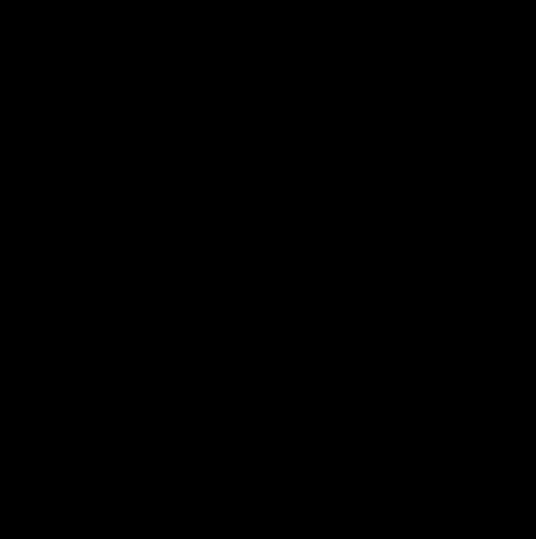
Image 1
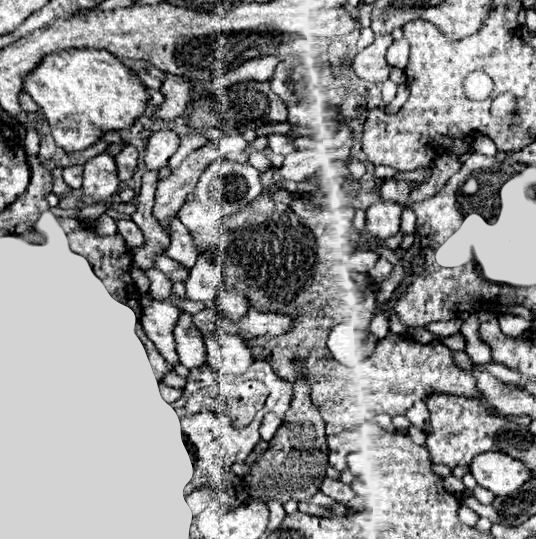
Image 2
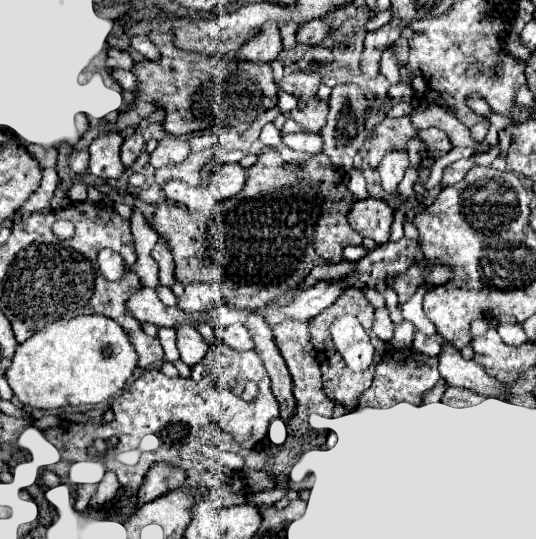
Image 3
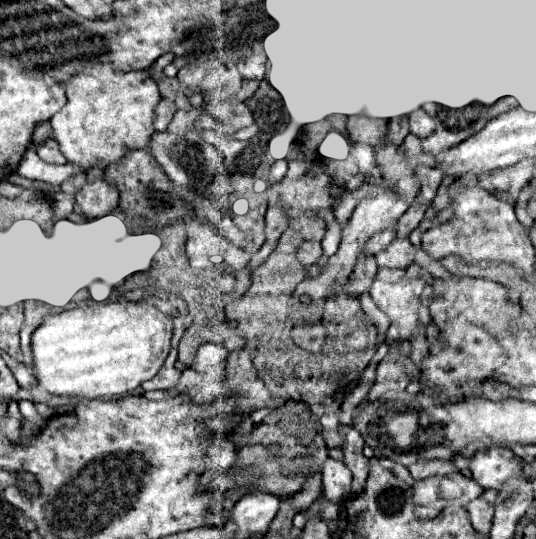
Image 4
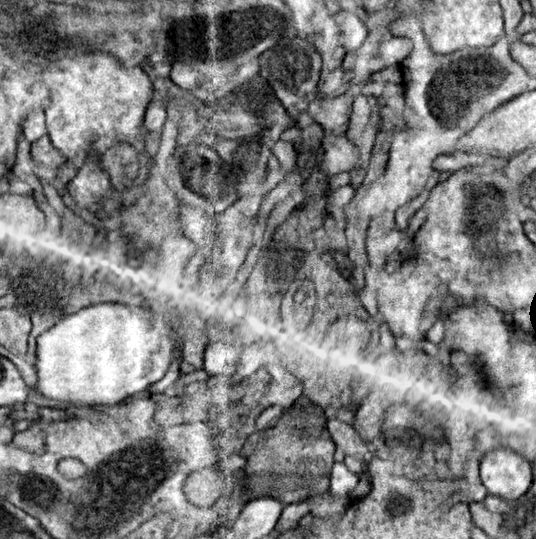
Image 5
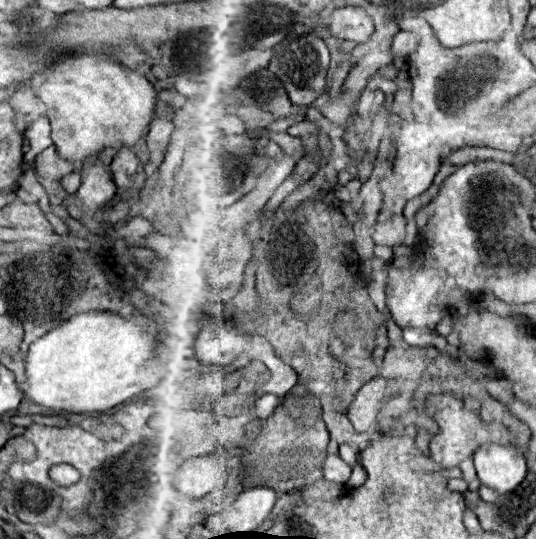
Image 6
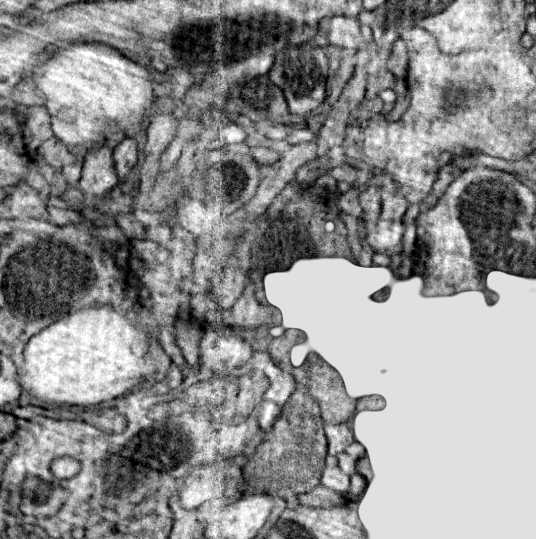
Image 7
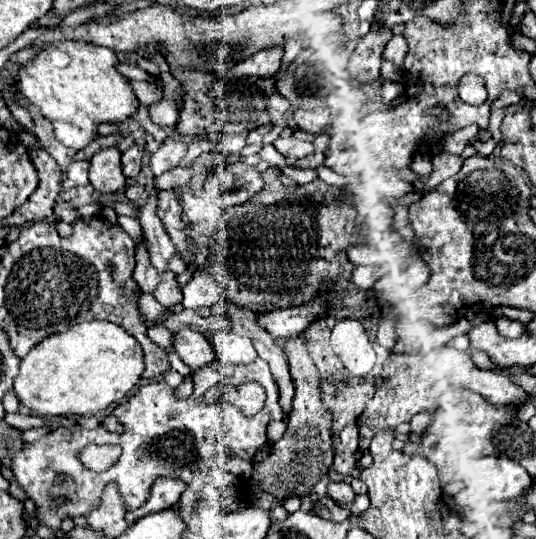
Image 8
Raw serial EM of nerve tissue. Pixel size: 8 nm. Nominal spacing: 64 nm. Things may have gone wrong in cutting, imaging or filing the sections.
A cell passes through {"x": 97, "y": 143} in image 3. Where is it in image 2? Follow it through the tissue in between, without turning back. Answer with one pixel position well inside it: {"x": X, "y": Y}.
{"x": 100, "y": 175}

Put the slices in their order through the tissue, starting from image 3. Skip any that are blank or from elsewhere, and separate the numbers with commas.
3, 8, 2, 7, 6, 5, 4

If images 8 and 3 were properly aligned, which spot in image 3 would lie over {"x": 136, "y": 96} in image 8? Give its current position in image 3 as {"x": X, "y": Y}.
{"x": 133, "y": 88}

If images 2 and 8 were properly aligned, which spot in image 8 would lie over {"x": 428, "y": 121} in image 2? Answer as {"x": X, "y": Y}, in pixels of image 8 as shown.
{"x": 425, "y": 121}

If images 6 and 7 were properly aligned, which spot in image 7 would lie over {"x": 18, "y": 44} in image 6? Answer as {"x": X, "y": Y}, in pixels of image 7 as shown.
{"x": 19, "y": 36}

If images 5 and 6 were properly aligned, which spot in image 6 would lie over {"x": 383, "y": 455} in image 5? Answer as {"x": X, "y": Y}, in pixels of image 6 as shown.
{"x": 377, "y": 445}

